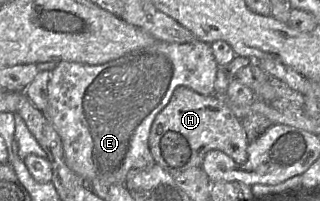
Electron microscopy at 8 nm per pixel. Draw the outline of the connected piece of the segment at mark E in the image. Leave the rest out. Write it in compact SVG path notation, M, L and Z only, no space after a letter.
M157 40L148 47L100 65L60 61L51 71L48 103L43 114L59 134L65 162L74 173L87 184L99 181L125 185L131 170L156 164L148 144L151 126L175 89L186 87L201 95L213 95L217 70L210 44L202 41L170 43Z

